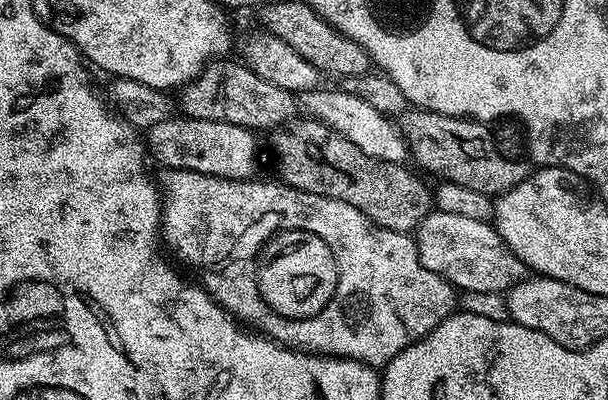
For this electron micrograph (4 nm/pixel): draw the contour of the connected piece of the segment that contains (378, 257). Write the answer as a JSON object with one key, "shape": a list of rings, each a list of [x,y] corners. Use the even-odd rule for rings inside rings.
{"shape":[[[170,169],[162,173],[161,239],[165,247],[167,243],[166,250],[171,250],[188,267],[195,274],[194,282],[208,291],[240,324],[260,335],[266,335],[290,351],[303,351],[307,355],[332,355],[335,359],[352,359],[361,361],[367,367],[382,369],[389,361],[393,361],[393,357],[397,357],[397,353],[437,329],[437,325],[441,325],[441,321],[445,321],[456,306],[457,299],[451,284],[437,277],[437,273],[429,273],[429,269],[421,265],[415,240],[410,234],[385,229],[369,221],[365,213],[353,209],[353,205],[345,205],[345,201],[333,201],[333,197],[305,193],[282,181],[259,183]],[[293,230],[308,231],[323,238],[336,259],[339,278],[336,291],[325,307],[308,319],[286,319],[274,312],[258,291],[256,264],[261,248],[280,232]]]}

